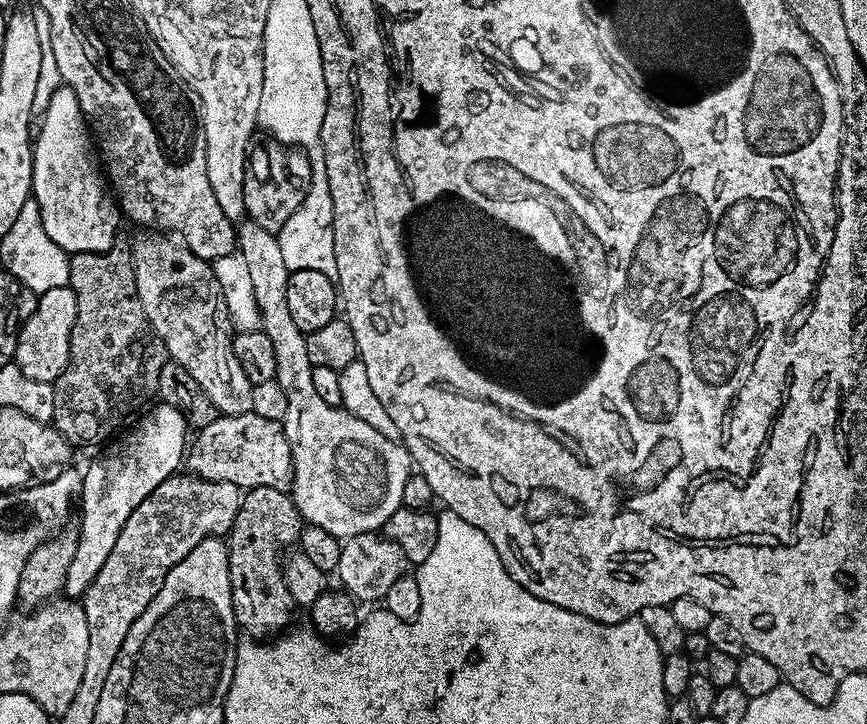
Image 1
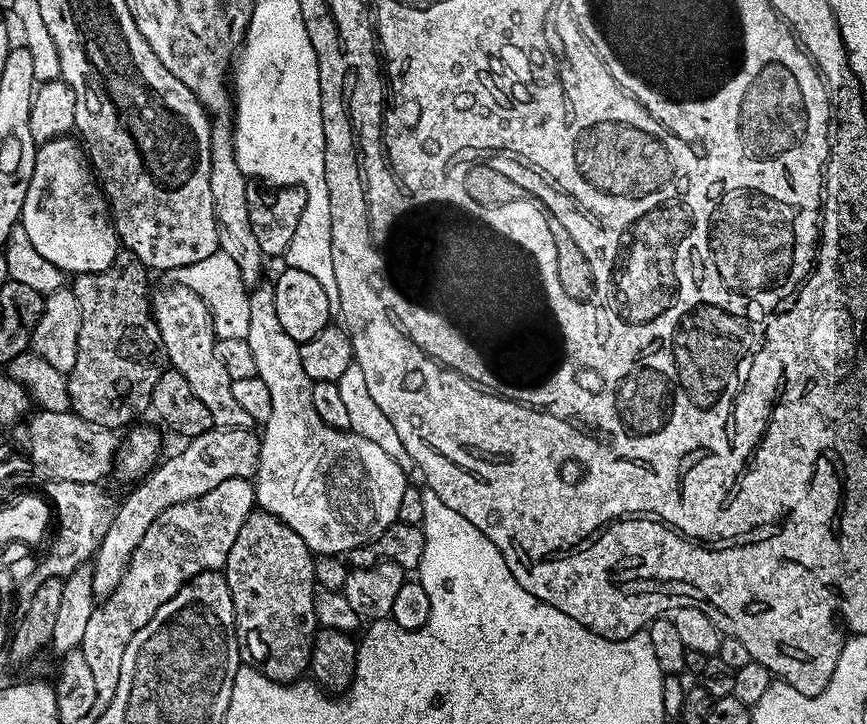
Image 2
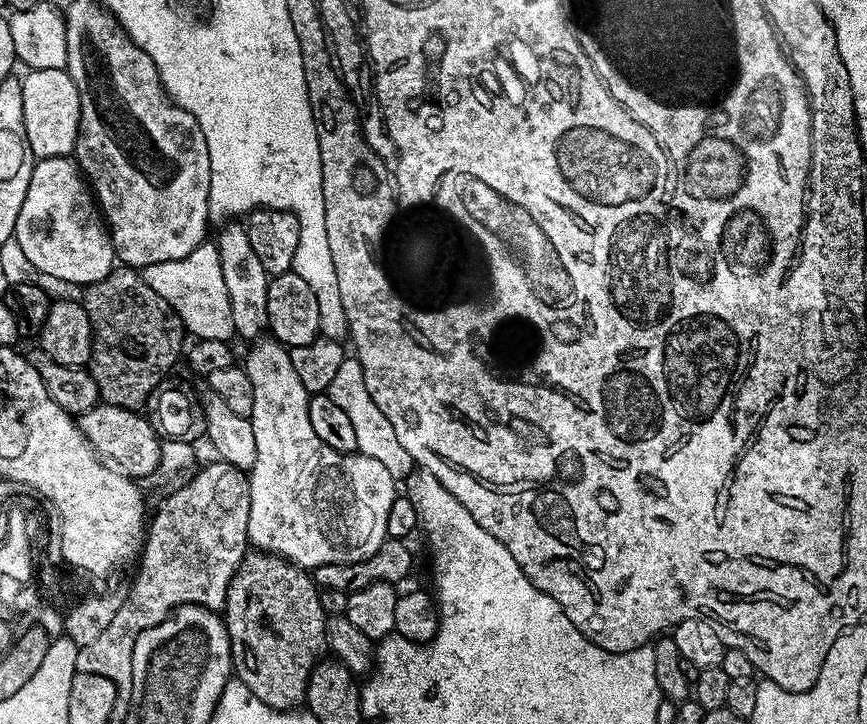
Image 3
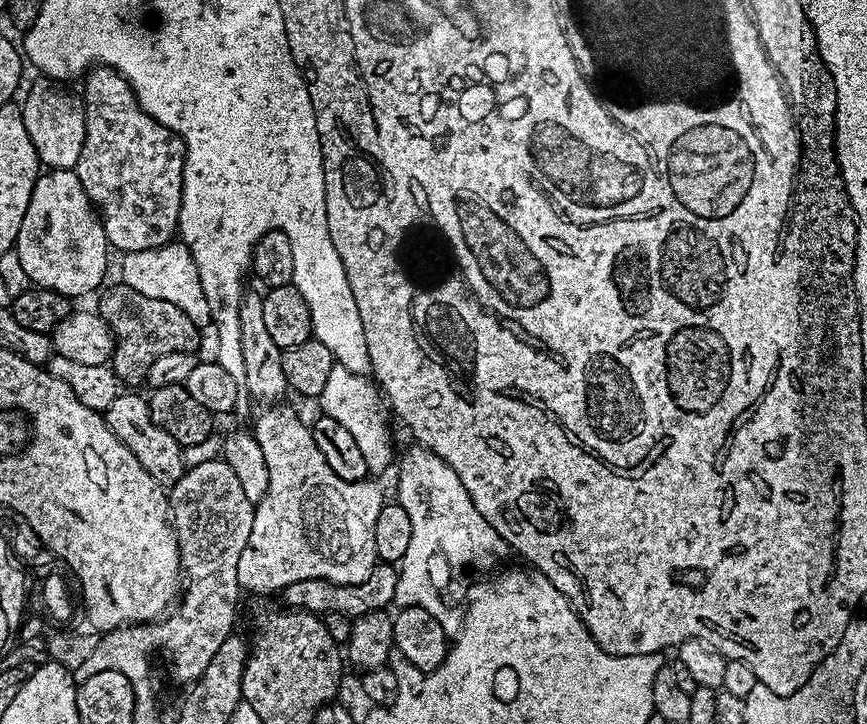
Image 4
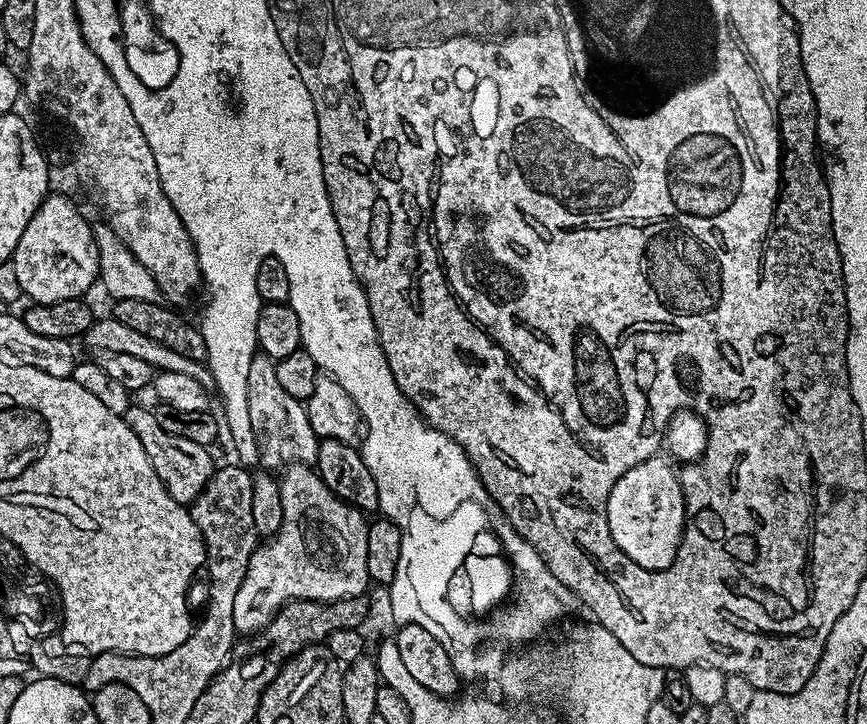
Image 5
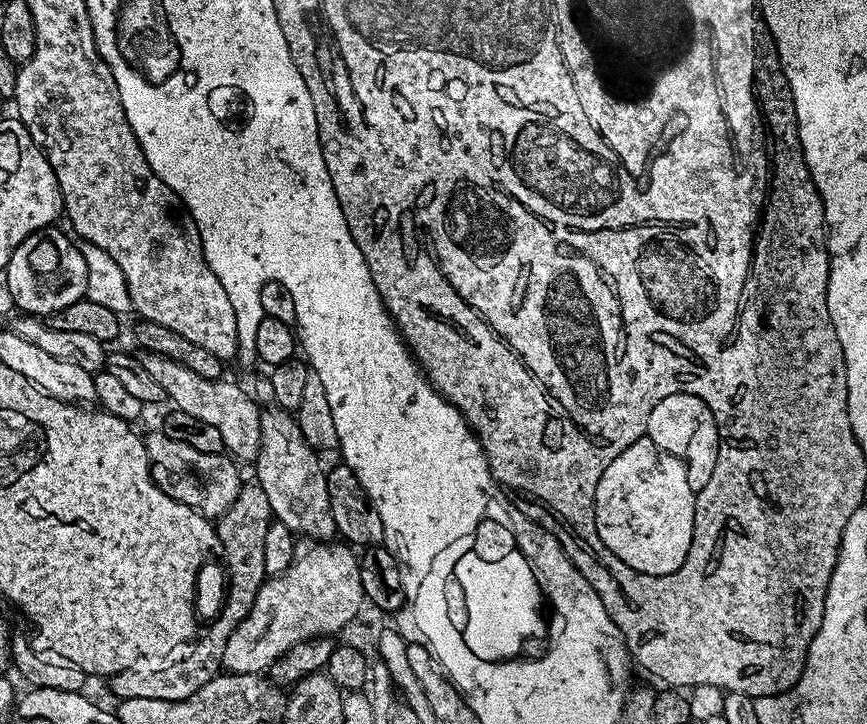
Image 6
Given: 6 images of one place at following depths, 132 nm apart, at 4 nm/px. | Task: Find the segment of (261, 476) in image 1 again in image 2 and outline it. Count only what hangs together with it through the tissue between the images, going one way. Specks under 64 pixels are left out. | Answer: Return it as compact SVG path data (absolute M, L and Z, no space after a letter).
M213 427L206 434L193 436L181 452L173 454L169 460L161 459L135 485L136 489L111 513L102 535L99 537L92 566L92 594L96 598L107 598L118 586L142 534L150 530L154 518L178 502L186 502L222 486L230 478L247 480L255 477L256 467L260 465L260 436L246 428Z

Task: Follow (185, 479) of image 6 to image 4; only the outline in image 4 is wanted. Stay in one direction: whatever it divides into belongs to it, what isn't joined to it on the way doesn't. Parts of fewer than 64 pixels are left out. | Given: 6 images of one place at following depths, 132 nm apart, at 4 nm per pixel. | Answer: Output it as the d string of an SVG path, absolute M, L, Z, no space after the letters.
M121 391L120 395L114 398L114 402L110 402L108 409L102 413L103 418L112 433L120 439L122 446L126 446L126 450L130 450L130 454L134 454L134 458L142 462L144 469L158 483L165 486L174 485L180 481L186 471L185 449L170 433L156 425L148 409L147 399L143 395L140 397L136 392L139 391Z

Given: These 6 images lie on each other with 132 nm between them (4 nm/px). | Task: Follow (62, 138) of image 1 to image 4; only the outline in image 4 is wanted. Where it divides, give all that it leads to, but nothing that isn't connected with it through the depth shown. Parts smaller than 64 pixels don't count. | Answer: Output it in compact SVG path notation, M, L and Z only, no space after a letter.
M54 169L37 175L36 185L30 194L30 206L26 206L26 218L22 218L14 251L16 258L22 262L25 277L37 288L49 288L63 296L75 298L94 291L96 287L99 289L105 283L103 280L108 272L110 245L104 233L104 225L98 219L92 200L75 170Z

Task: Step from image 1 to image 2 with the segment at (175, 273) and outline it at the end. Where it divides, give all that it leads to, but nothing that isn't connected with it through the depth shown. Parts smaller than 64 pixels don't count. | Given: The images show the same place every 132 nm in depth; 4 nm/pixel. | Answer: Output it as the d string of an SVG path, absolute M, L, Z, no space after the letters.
M171 286L160 288L151 293L152 317L156 320L158 334L162 334L164 355L167 363L186 382L190 382L190 390L198 394L198 399L210 410L213 425L218 428L246 428L251 429L254 421L238 402L234 402L232 379L226 370L222 370L222 362L214 354L216 345L216 331L212 325L212 315L202 298L194 295L189 288Z

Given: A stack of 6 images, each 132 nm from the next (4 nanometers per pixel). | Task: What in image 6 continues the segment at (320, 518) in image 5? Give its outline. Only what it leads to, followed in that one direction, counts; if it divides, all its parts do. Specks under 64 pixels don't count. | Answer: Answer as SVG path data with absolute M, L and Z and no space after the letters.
M308 542L297 551L296 559L284 571L282 576L265 579L258 590L258 598L254 598L254 606L240 625L230 634L230 642L226 646L224 668L228 672L267 673L267 668L287 657L292 649L309 640L328 638L331 632L340 634L355 614L361 603L365 601L360 577L360 561L357 553L344 542Z

